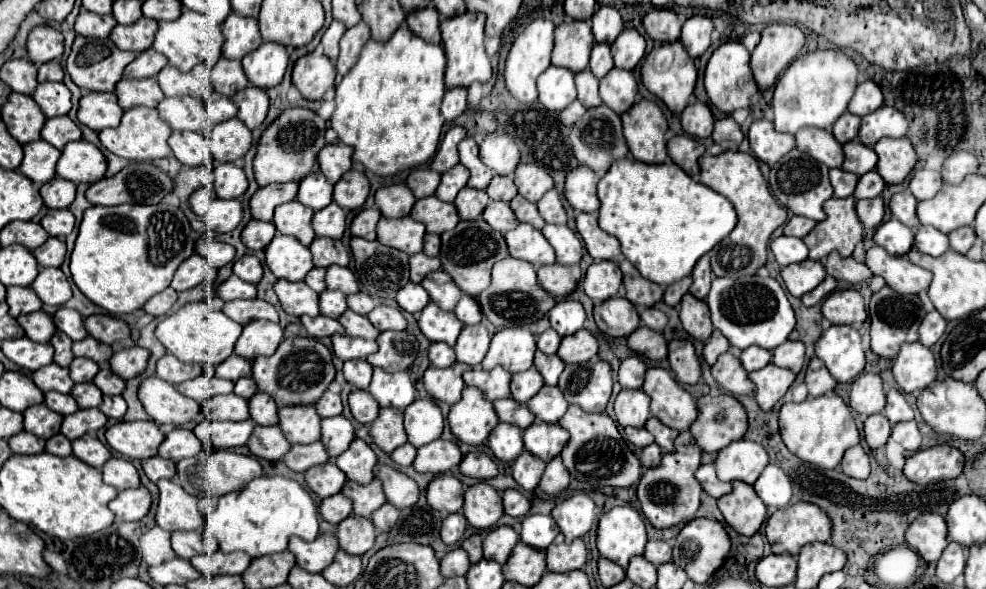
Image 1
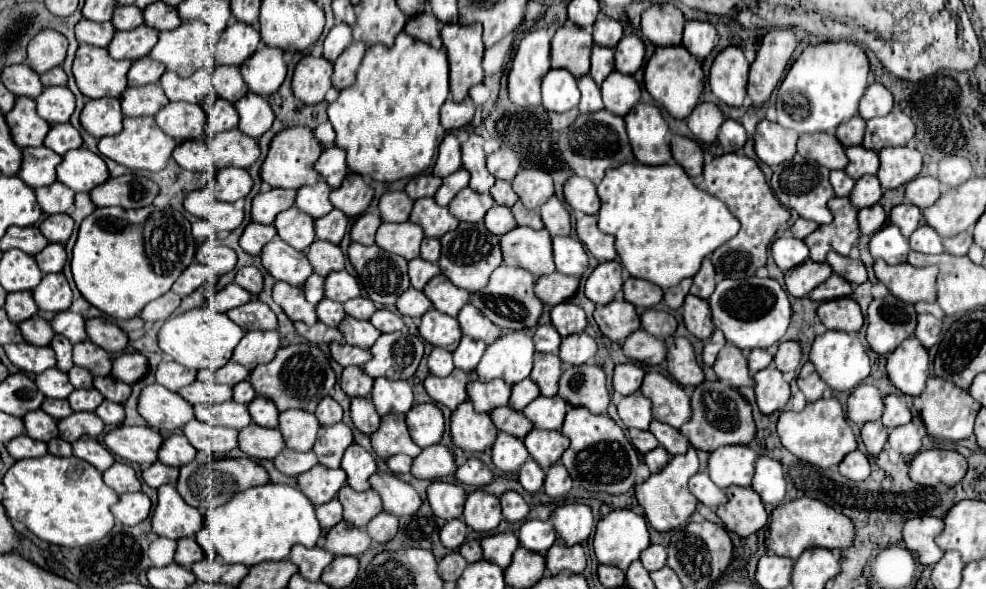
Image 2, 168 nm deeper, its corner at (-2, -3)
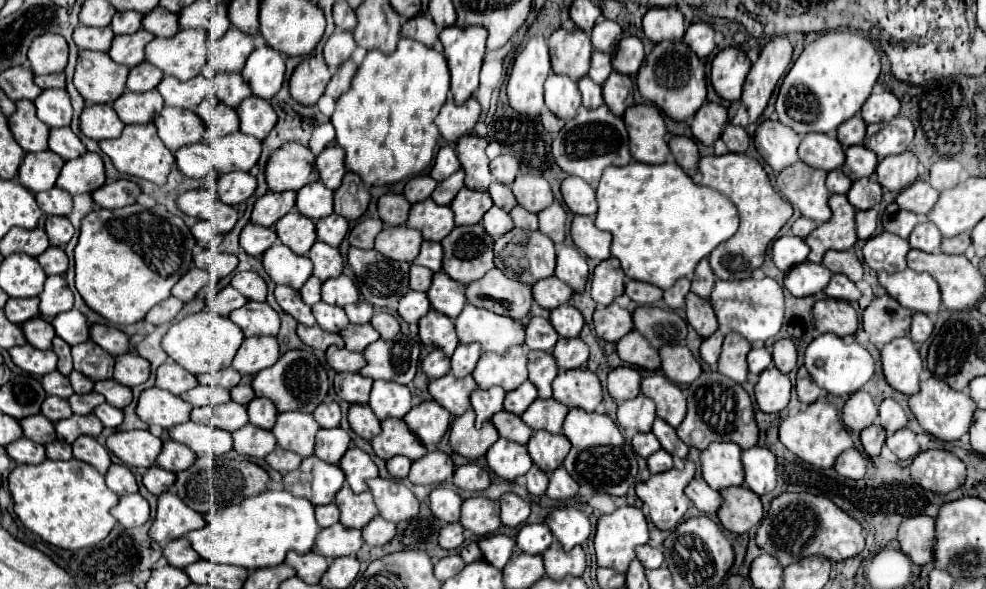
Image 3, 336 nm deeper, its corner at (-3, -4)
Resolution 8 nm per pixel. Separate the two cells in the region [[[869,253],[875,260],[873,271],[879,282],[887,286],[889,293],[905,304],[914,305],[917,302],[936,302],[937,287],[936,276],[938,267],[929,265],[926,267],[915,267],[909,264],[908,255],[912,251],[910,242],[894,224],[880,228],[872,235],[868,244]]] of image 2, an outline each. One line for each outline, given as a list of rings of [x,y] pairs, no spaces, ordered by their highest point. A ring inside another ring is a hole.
[[[894,224],[882,227],[872,235],[868,247],[874,260],[880,259],[889,265],[907,262],[909,252],[912,251],[909,240]]]
[[[878,259],[874,262],[873,271],[877,280],[887,286],[889,293],[905,304],[937,301],[938,267],[934,265],[915,267],[909,264],[909,261],[889,265]]]

